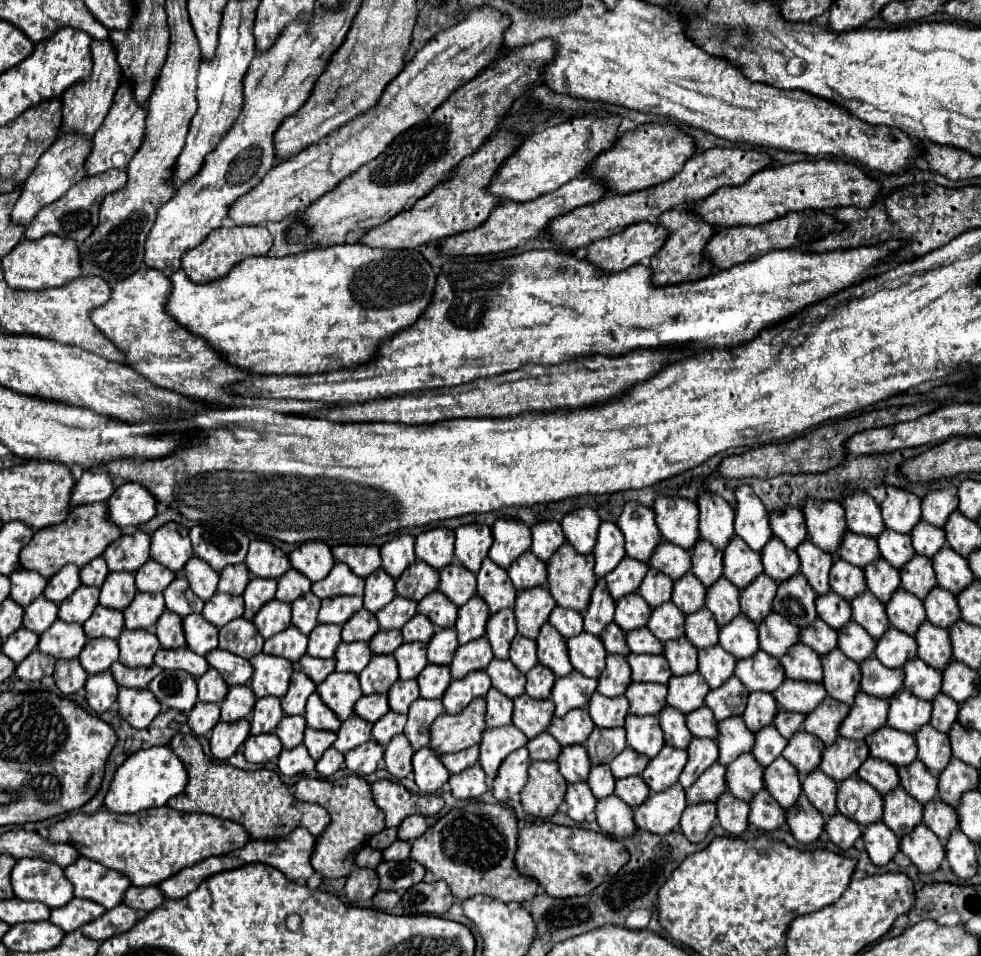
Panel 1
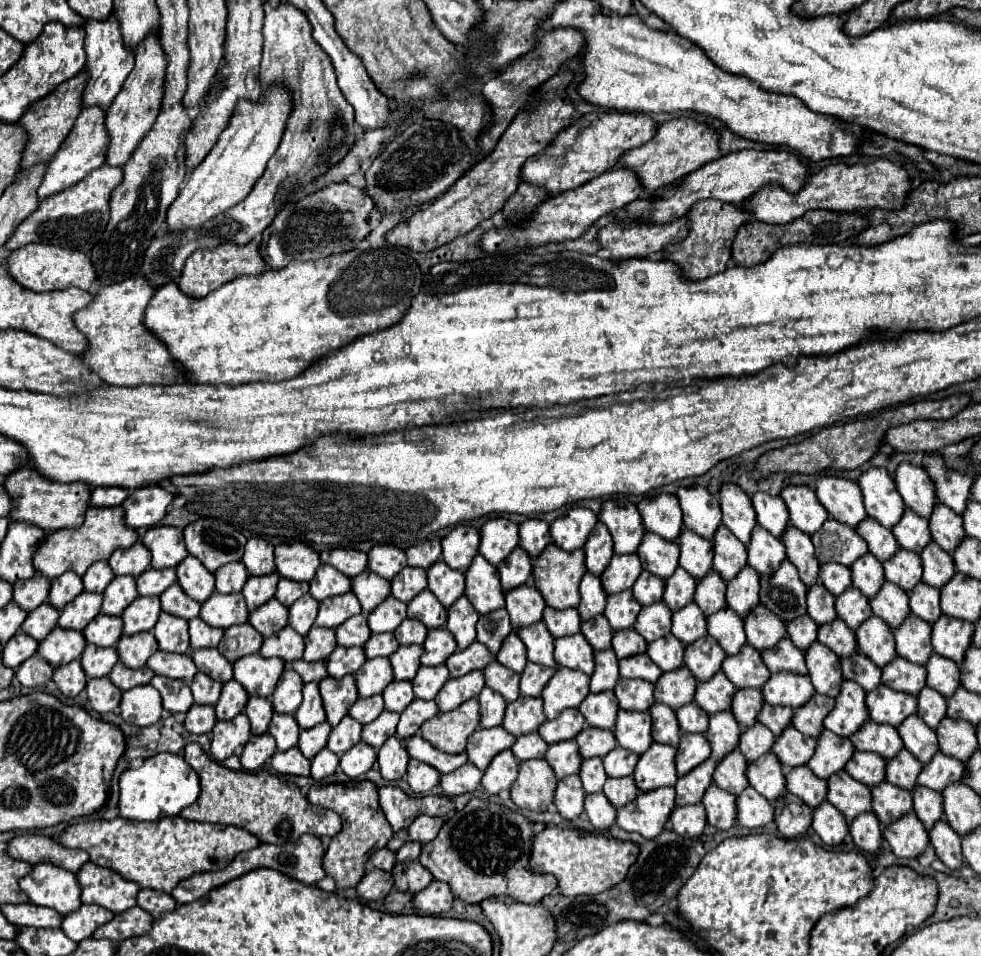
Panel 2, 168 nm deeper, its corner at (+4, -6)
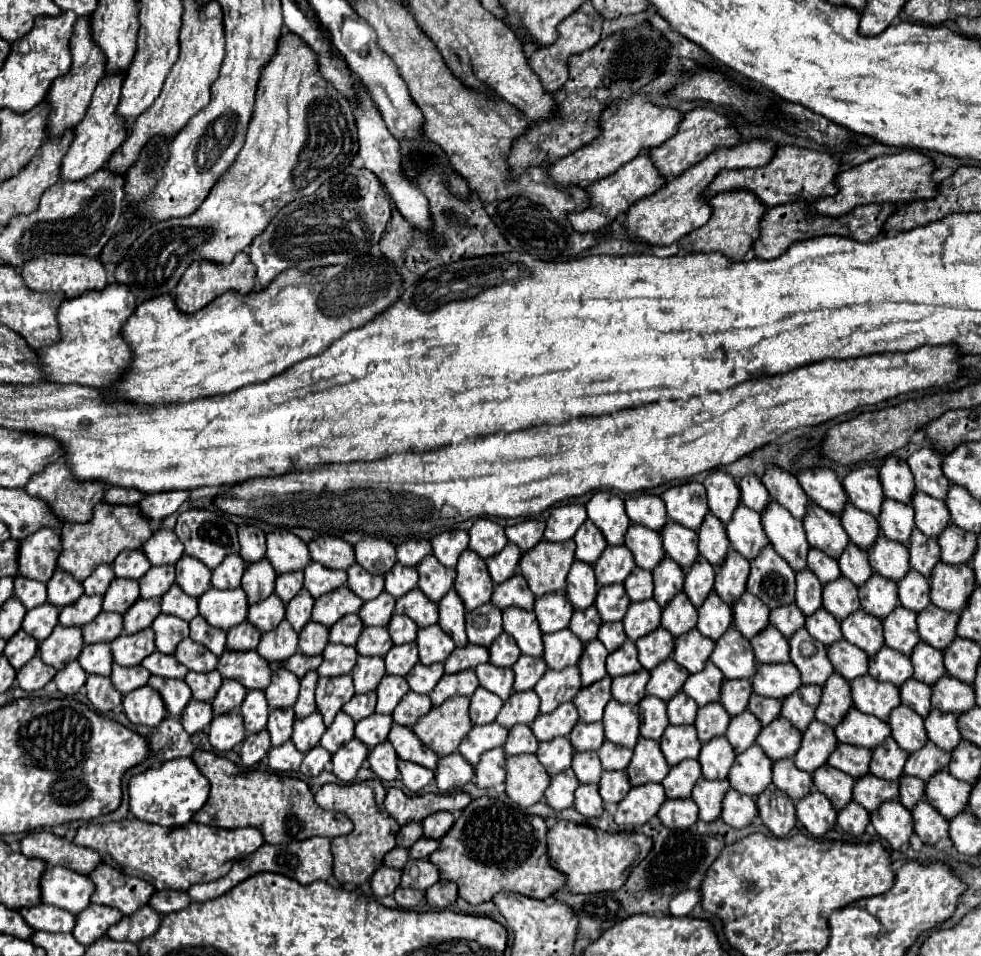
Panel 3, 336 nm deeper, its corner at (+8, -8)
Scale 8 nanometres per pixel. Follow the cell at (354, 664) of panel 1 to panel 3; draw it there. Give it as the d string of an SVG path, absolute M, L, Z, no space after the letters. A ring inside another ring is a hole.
M329 643L323 651L323 663L319 665L317 673L323 677L339 677L339 675L351 673L355 661L357 661L355 647Z

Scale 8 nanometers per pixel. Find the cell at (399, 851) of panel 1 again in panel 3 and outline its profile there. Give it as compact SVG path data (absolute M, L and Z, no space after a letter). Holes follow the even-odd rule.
M421 837L421 839L419 839L417 843L413 843L413 847L409 849L409 857L411 857L411 859L427 859L437 847L439 847L439 841Z

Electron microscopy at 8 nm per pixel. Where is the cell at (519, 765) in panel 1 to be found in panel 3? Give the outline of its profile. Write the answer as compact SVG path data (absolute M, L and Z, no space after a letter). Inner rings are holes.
M501 747L481 755L479 765L475 767L475 779L481 789L495 787L505 781L505 751Z

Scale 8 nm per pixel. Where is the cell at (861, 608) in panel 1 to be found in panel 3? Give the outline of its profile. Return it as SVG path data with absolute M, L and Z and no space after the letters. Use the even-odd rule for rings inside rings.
M839 577L837 581L827 583L823 587L823 607L833 617L843 621L845 617L849 617L851 613L855 613L859 609L857 587L845 577Z

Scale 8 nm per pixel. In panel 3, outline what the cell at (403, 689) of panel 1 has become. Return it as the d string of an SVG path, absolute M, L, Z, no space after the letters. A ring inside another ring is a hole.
M385 675L377 687L377 709L375 711L391 715L393 709L403 699L403 695L407 695L407 691L409 691L409 685L405 677Z

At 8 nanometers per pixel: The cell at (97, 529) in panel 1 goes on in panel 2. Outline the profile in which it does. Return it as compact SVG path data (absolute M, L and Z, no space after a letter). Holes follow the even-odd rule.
M91 507L85 515L83 527L59 529L47 535L45 543L35 553L35 569L49 579L55 579L65 571L73 571L83 577L95 561L105 561L115 549L127 549L137 541L137 531L125 523L123 507Z

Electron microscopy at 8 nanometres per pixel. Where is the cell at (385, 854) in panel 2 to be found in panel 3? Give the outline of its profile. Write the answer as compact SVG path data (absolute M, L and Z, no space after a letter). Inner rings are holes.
M395 847L395 849L391 849L387 855L385 855L385 859L383 859L383 865L389 865L389 867L397 867L397 869L403 869L405 867L405 863L407 863L407 859L409 859L409 851L407 849L403 849L403 847Z

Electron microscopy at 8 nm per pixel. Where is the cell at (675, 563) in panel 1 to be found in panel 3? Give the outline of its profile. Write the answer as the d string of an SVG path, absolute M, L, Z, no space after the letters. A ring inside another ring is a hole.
M643 525L629 527L625 535L625 547L629 547L629 551L633 553L635 563L647 571L653 571L665 559L661 535Z

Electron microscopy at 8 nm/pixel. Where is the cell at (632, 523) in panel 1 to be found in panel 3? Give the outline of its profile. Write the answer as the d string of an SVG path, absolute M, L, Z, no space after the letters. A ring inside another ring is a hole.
M599 491L585 505L589 519L603 531L609 545L623 545L625 533L631 525L623 499L611 491Z

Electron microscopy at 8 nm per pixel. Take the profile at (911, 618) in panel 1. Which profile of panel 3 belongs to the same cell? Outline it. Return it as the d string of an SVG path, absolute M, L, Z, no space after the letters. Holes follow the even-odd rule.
M873 573L873 577L863 587L859 587L859 601L863 611L871 613L873 617L885 619L889 611L899 605L897 583Z

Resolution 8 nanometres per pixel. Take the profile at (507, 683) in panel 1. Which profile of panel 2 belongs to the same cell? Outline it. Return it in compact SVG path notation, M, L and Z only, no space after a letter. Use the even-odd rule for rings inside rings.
M493 661L483 669L483 673L485 673L487 687L501 693L507 701L513 701L519 697L519 675L515 671L509 671L501 663Z

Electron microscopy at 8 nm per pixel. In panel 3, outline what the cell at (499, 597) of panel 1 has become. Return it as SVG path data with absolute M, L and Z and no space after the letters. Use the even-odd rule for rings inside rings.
M467 549L459 557L459 563L457 563L455 571L459 573L457 575L459 581L455 579L455 591L457 591L457 585L459 585L457 593L463 599L463 605L465 605L467 611L473 611L473 609L491 601L495 585L489 577L485 561L477 553Z

